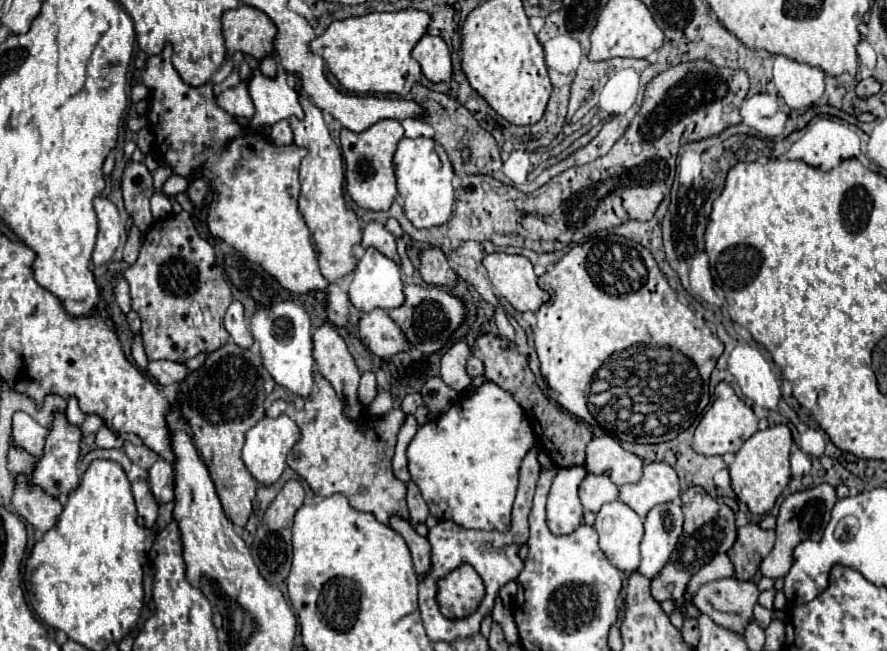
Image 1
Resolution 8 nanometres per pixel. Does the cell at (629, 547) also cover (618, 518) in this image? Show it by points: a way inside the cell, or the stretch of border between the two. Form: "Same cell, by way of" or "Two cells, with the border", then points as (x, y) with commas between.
Same cell, by way of (620, 535)

